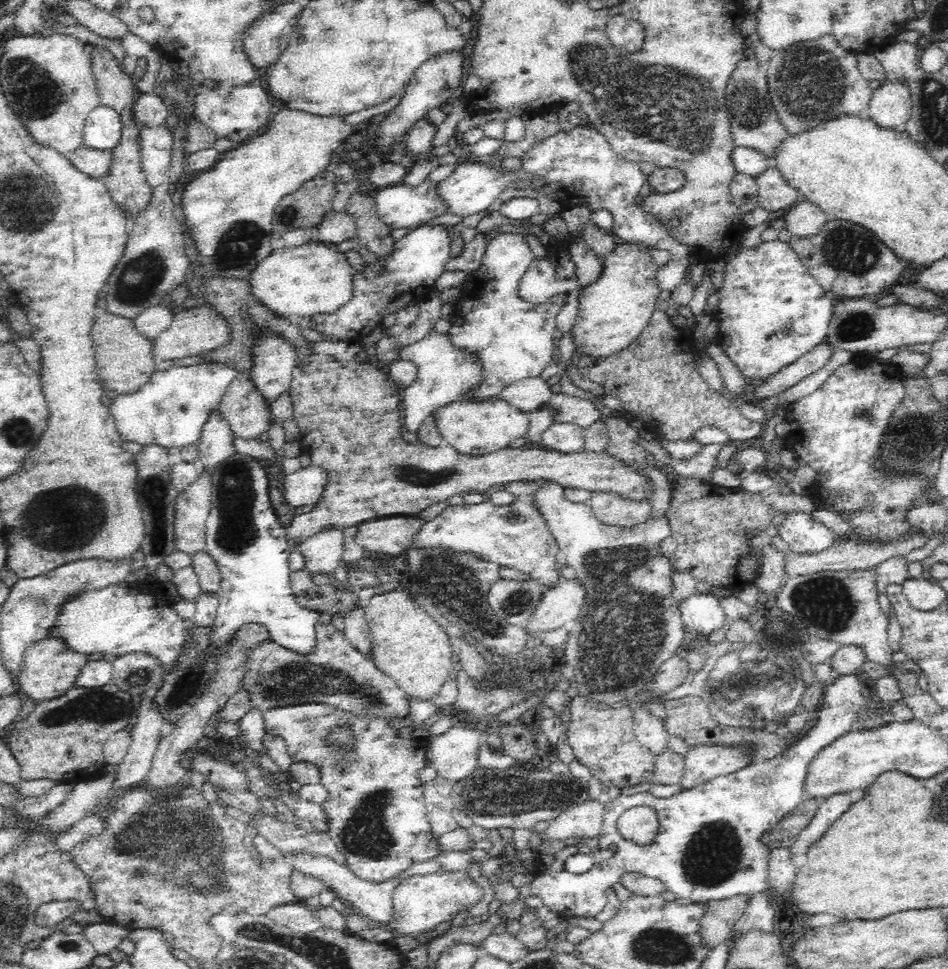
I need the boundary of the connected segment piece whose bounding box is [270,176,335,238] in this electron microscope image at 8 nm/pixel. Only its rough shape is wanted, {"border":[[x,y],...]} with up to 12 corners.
{"border":[[306,182],[276,206],[270,235],[316,226],[331,211],[334,182]]}

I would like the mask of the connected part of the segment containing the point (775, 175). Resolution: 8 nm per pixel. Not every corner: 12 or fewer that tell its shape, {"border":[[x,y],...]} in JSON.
{"border":[[774,167],[760,174],[758,204],[773,216],[800,194]]}

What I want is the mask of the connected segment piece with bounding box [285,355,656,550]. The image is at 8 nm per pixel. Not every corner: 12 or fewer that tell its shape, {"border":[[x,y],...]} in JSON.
{"border":[[368,358],[294,368],[292,427],[328,480],[285,528],[412,515],[502,482],[654,500],[608,453],[406,442]]}

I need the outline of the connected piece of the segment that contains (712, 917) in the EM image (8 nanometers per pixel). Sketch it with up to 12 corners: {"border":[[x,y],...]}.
{"border":[[748,896],[708,903],[702,949],[718,949],[744,914]]}

